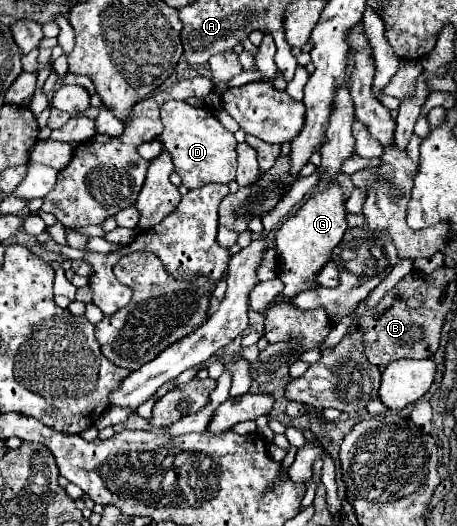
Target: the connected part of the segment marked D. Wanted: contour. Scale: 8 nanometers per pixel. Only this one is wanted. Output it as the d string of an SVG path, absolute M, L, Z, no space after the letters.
M166 101L160 109L164 131L162 147L172 155L176 173L188 189L204 187L208 183L228 185L236 179L236 139L226 131L208 107L192 107L184 101Z

